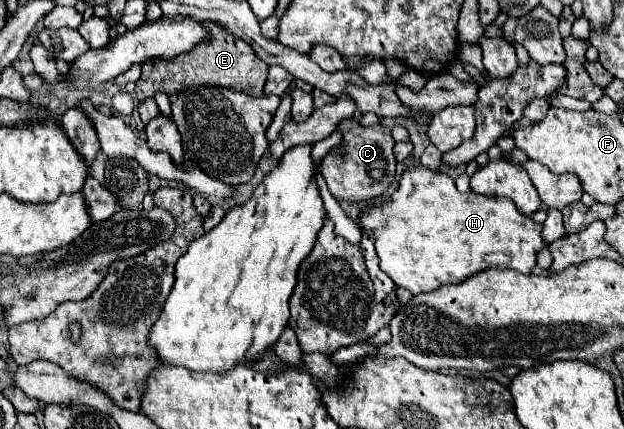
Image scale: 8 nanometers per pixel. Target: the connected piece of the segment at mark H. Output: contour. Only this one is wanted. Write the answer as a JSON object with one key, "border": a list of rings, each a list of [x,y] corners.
{"border":[[[411,165],[405,169],[393,197],[379,205],[363,207],[359,213],[359,227],[363,233],[375,235],[379,267],[393,279],[397,287],[405,287],[413,295],[435,291],[441,285],[463,283],[467,277],[487,267],[509,267],[519,273],[531,273],[537,251],[545,247],[541,239],[543,225],[535,223],[529,215],[523,215],[513,201],[489,199],[475,195],[473,191],[459,193],[455,181],[449,175],[431,171],[423,165]]]}

